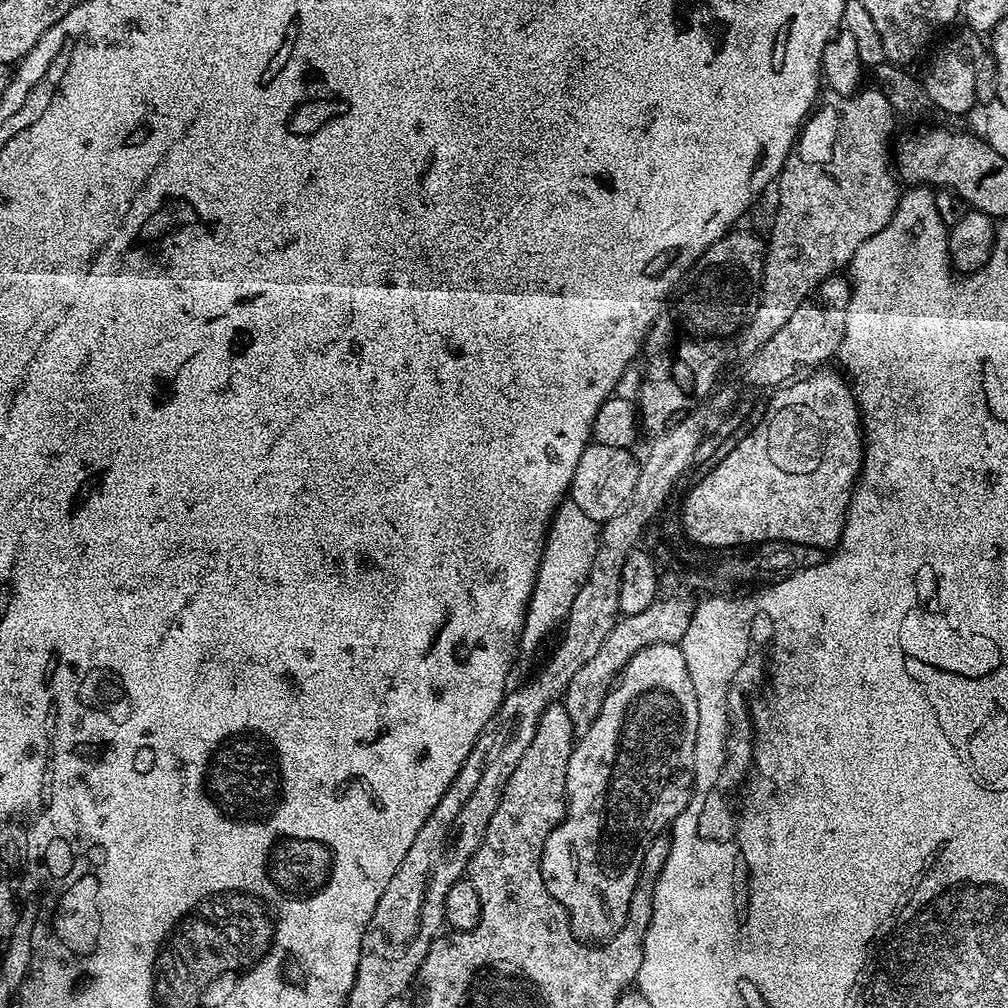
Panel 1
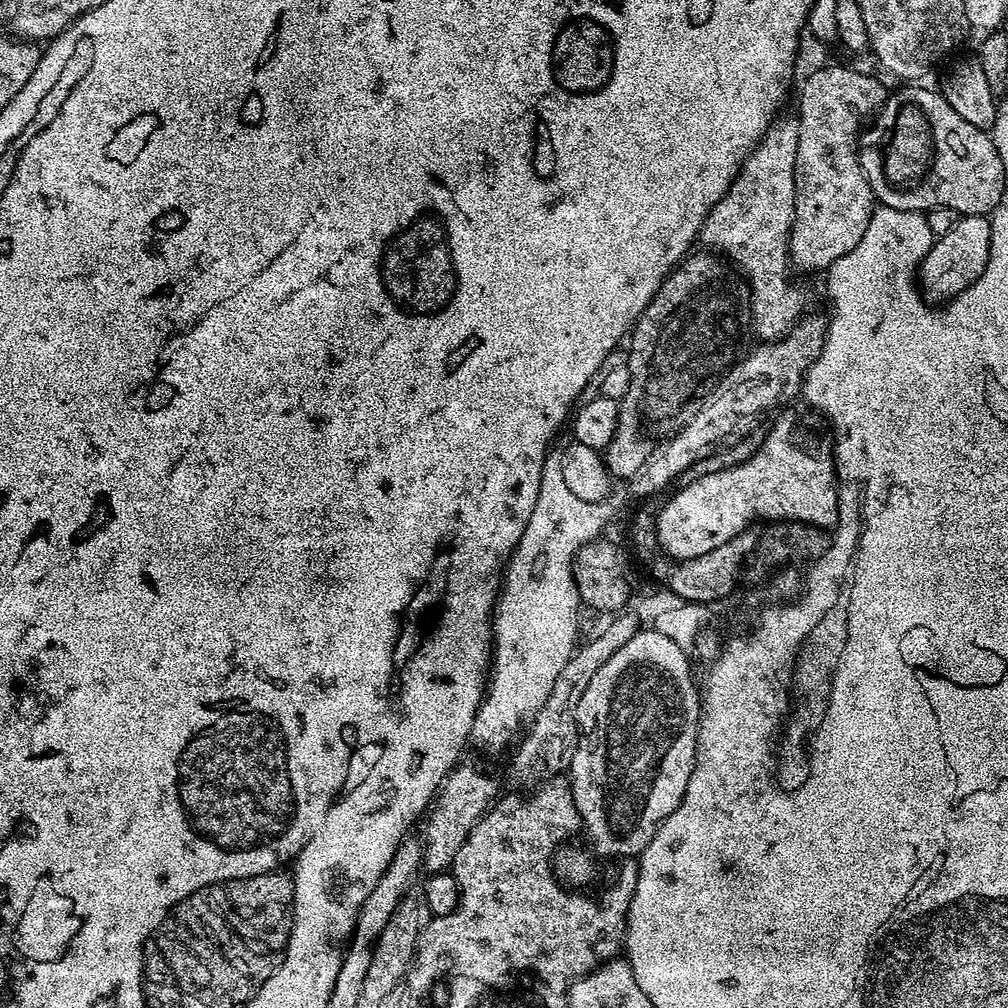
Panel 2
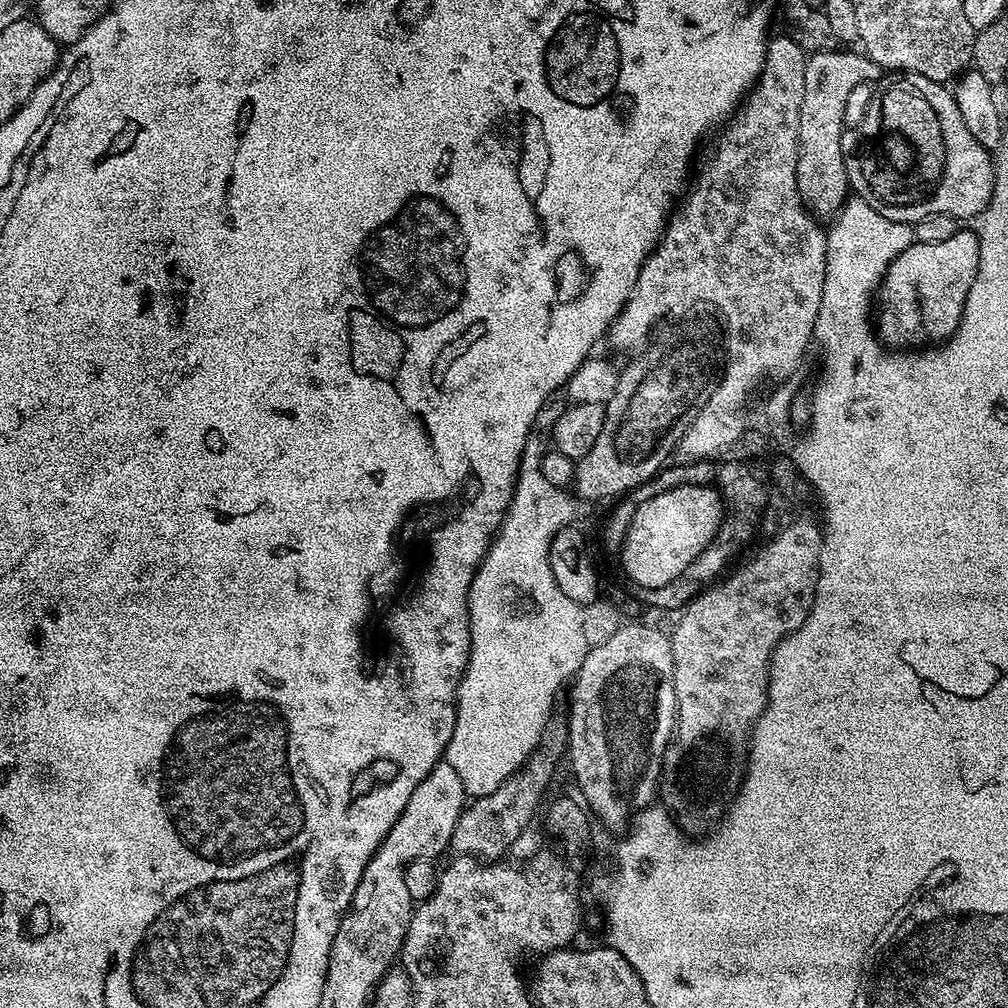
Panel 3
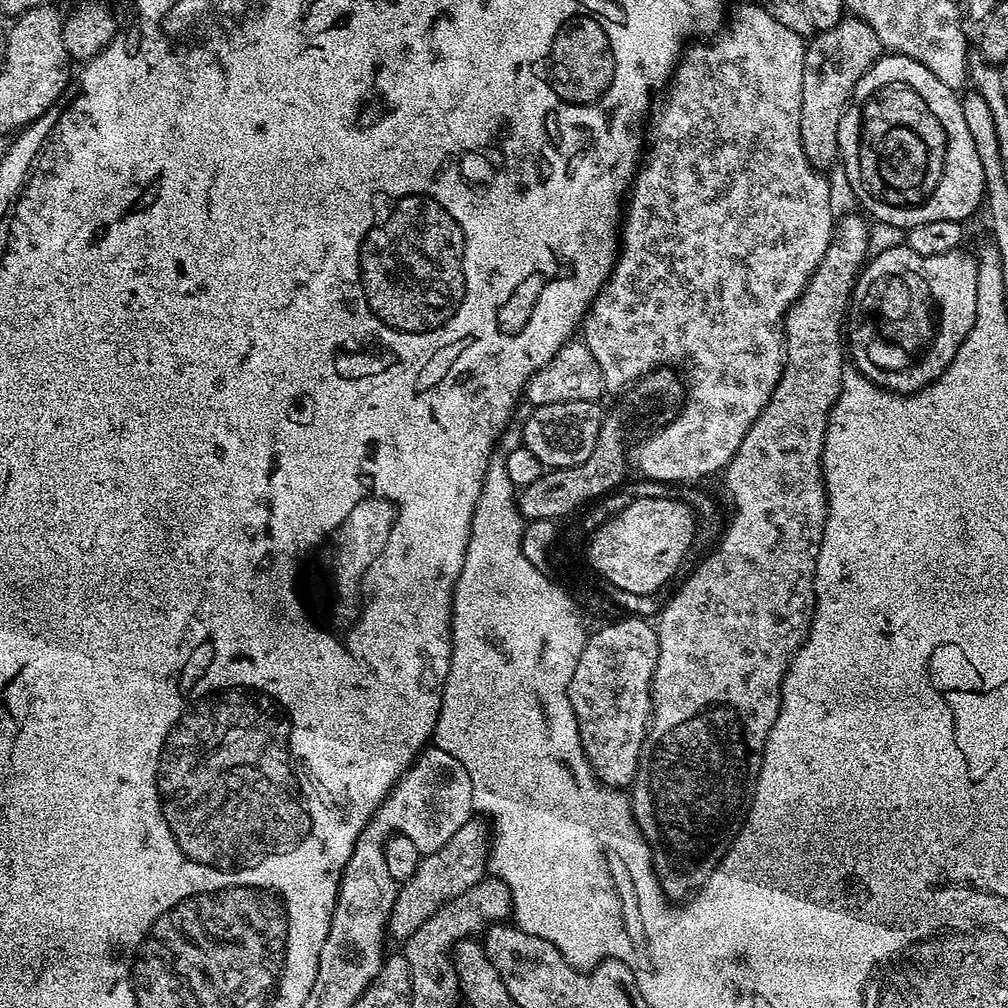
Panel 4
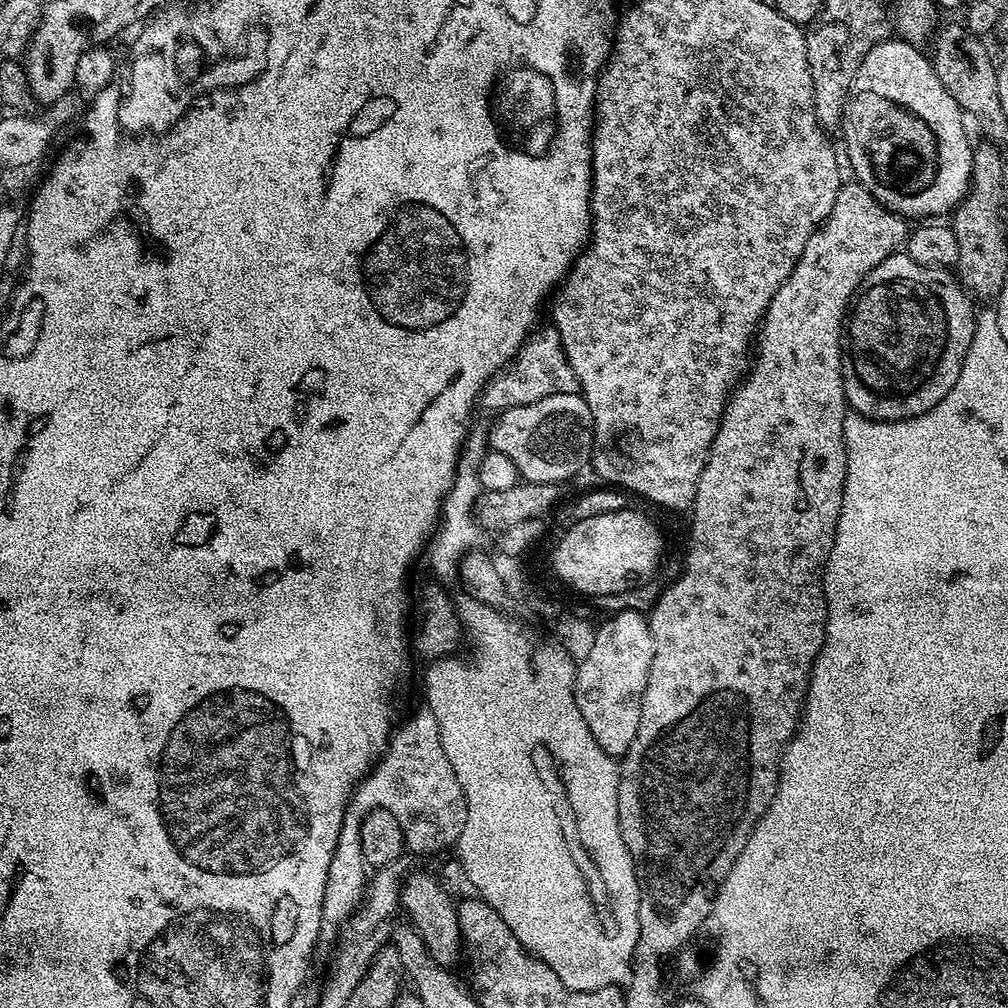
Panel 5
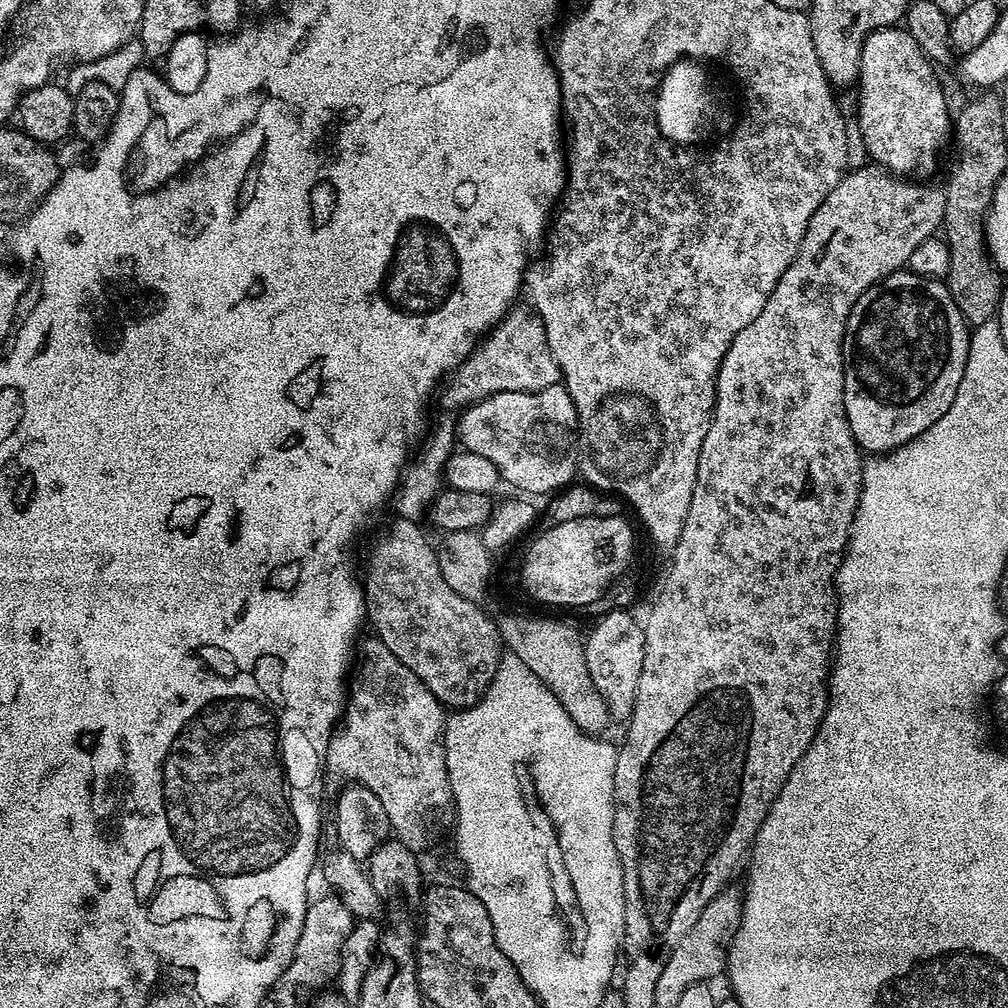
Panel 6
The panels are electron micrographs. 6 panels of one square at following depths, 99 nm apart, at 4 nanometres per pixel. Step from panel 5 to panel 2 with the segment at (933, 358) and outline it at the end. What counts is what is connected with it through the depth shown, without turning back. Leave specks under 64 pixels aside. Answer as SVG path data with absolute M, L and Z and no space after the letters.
M960 216L954 230L935 237L918 269L918 284L923 295L929 301L940 302L965 292L980 277L990 258L991 237L992 221L988 216Z

